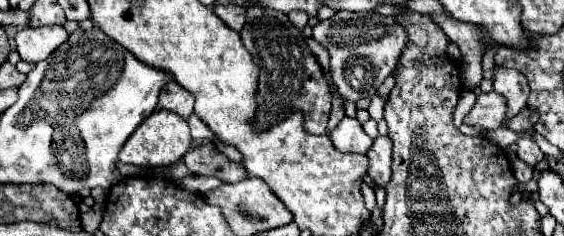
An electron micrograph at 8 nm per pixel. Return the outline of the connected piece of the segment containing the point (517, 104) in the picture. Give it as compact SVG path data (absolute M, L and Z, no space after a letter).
M496 68L496 76L494 76L494 92L502 94L506 98L506 118L504 118L504 126L508 126L508 122L522 110L526 108L526 100L530 94L530 88L524 80L524 76L520 76L520 72L512 72L508 68Z

